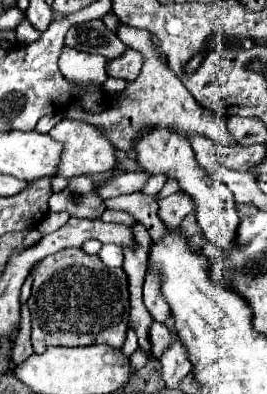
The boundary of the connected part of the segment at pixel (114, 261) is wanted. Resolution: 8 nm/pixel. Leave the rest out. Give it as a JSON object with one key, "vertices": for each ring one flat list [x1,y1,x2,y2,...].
{"vertices":[[104,245,98,255,102,261,106,261,108,267,122,267,124,255,122,255,122,249,118,245]]}

